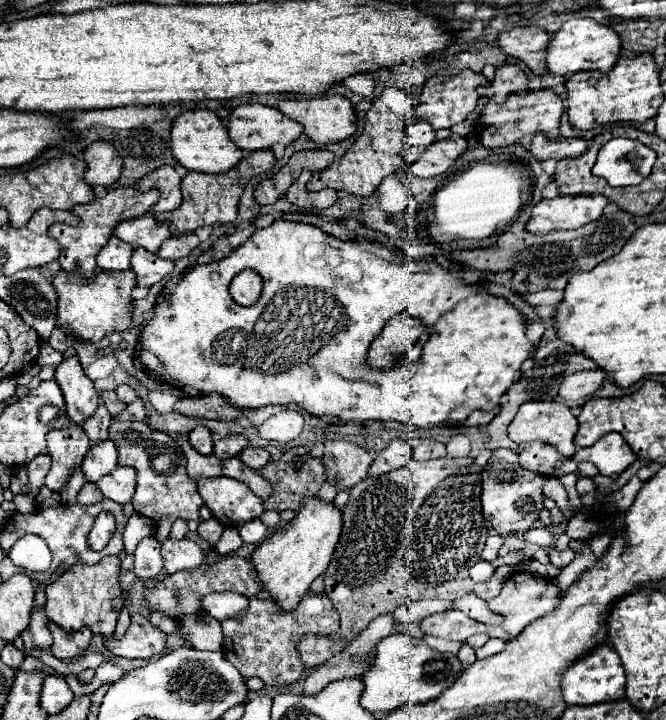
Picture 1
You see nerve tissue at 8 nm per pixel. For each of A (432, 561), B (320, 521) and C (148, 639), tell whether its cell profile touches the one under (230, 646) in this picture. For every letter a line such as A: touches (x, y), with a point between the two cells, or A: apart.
A: touches (317, 634)
B: touches (277, 606)
C: apart

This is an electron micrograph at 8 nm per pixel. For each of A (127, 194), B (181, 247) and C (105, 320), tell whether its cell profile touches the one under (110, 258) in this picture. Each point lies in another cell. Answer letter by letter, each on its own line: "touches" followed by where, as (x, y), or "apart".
A: touches (99, 252)
B: apart
C: touches (113, 270)

